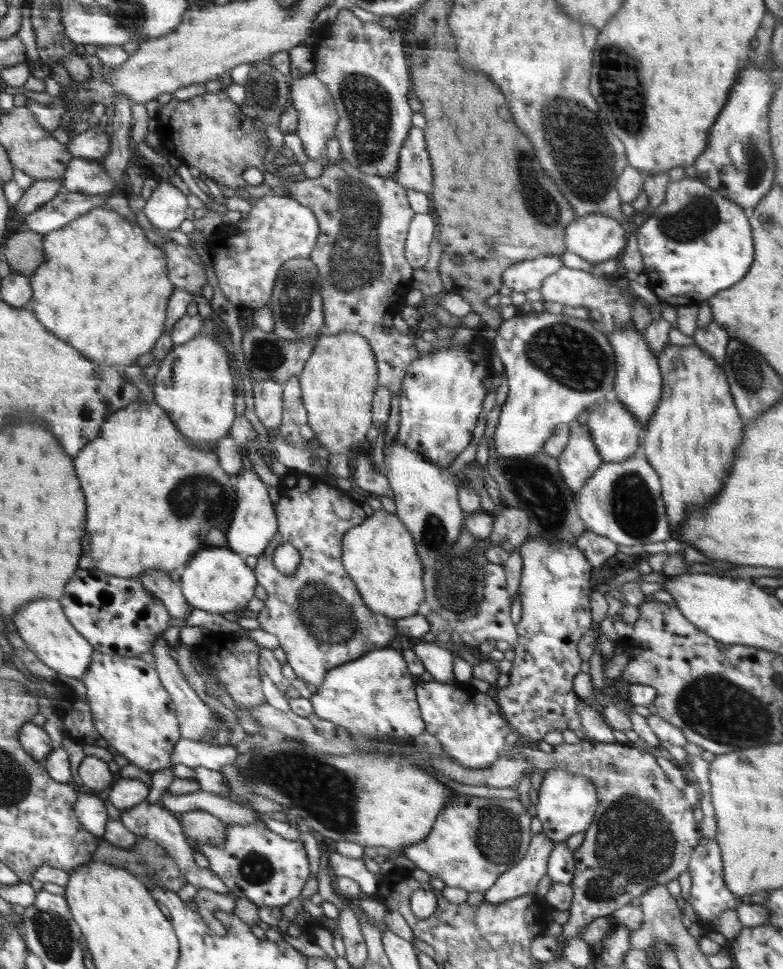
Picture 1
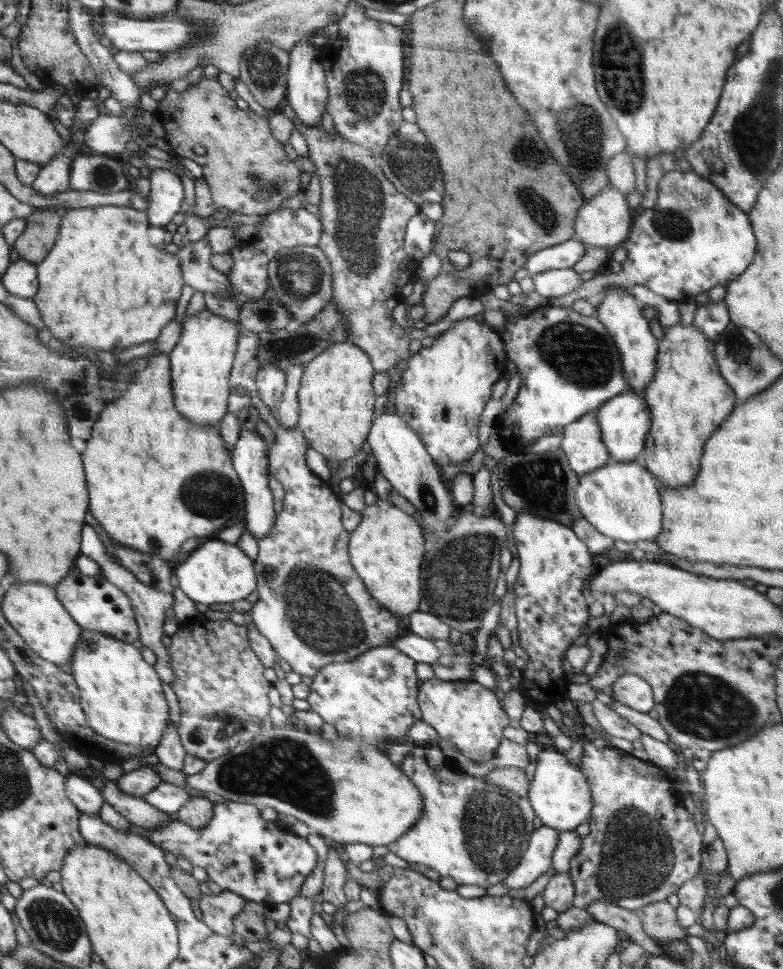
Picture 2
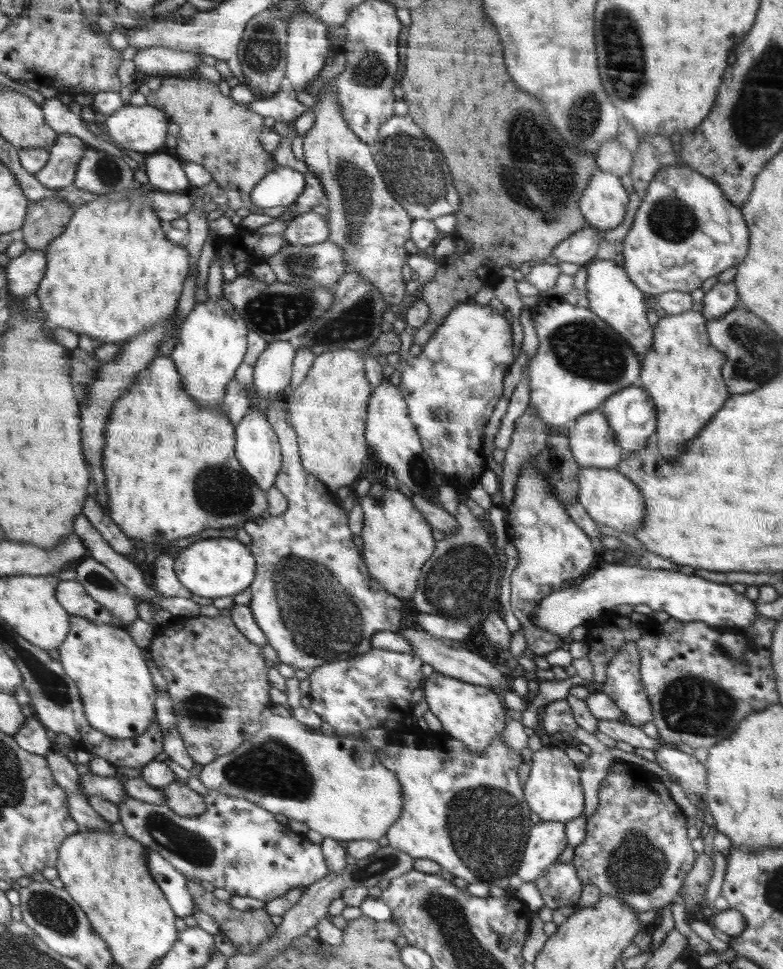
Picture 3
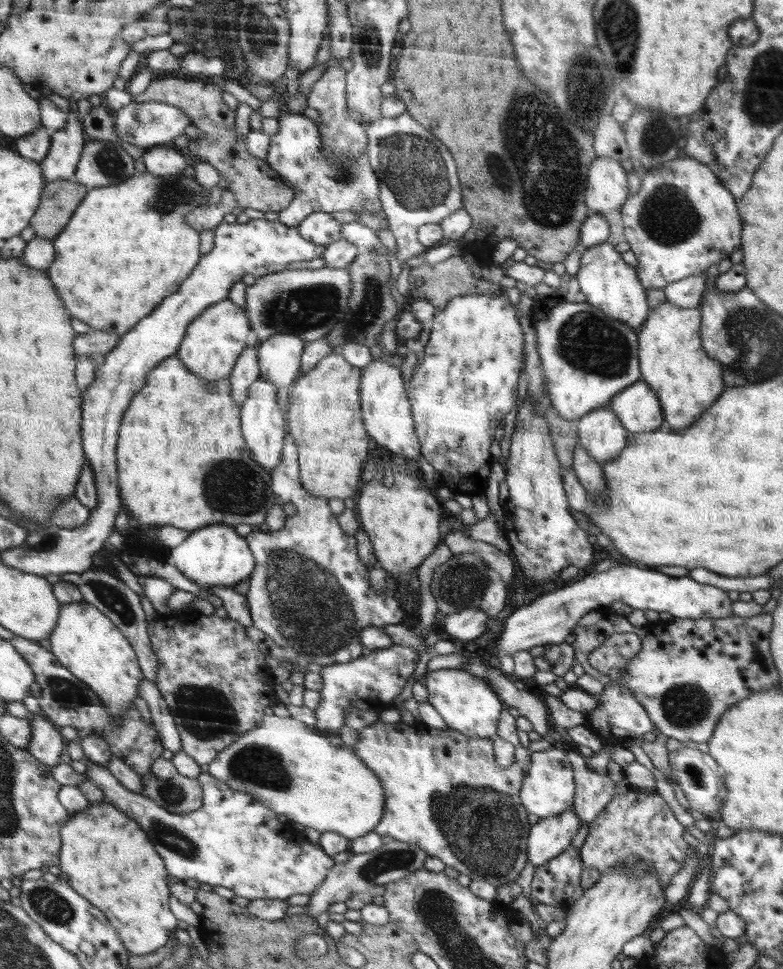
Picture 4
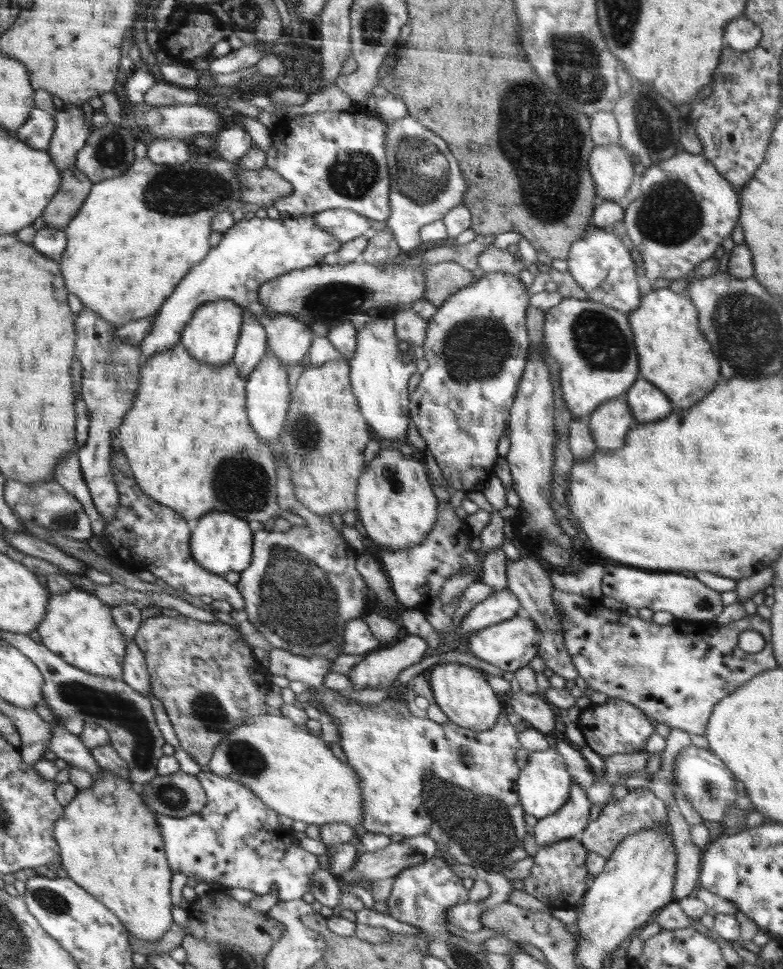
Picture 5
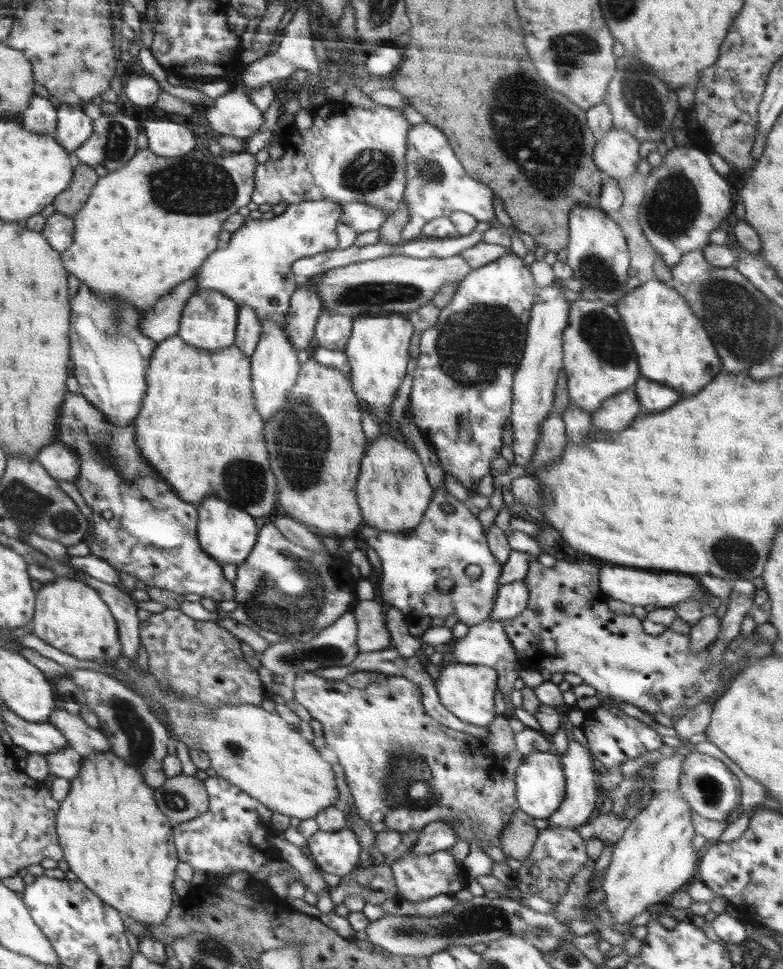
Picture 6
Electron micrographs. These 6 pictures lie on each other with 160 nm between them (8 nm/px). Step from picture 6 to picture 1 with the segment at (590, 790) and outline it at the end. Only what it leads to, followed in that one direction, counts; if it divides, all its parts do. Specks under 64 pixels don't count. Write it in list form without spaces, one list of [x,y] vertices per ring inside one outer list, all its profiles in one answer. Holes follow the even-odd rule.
[[[544,833],[535,835],[525,857],[513,869],[501,874],[485,892],[483,902],[498,904],[532,894],[540,879],[548,873],[548,863],[555,845],[553,839]]]

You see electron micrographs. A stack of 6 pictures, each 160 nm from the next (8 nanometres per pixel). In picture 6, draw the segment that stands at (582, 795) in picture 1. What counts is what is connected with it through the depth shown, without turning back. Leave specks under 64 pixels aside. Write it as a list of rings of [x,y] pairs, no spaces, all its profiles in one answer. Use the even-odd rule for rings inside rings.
[[[552,751],[535,752],[523,757],[522,764],[516,769],[517,804],[520,810],[532,819],[548,819],[560,808],[564,799],[564,773],[560,758]]]

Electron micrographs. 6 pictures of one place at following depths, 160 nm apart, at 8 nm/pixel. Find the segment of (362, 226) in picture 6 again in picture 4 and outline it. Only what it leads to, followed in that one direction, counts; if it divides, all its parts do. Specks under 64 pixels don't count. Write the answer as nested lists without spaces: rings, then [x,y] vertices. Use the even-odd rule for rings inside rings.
[[[330,213],[309,214],[297,229],[310,242],[329,245],[341,238],[340,222],[336,222]]]

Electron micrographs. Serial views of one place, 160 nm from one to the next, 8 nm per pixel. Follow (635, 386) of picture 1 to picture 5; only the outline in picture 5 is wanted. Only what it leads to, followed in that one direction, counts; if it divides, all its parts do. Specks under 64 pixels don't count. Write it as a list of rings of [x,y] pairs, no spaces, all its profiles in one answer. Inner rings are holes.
[[[594,227],[590,234],[579,238],[572,246],[568,272],[586,291],[588,299],[600,302],[622,314],[632,313],[640,307],[640,289],[636,279],[636,266],[632,255],[621,238],[610,228]]]

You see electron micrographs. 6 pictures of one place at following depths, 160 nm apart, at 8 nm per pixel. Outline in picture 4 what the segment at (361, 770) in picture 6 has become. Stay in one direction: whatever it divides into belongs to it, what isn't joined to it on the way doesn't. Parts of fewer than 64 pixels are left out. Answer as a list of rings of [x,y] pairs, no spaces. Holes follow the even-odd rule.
[[[505,711],[497,730],[498,738],[503,738],[515,746],[515,760],[510,766],[506,767],[496,763],[492,739],[470,738],[469,735],[462,734],[448,726],[444,729],[437,729],[426,728],[426,726],[422,724],[422,728],[418,728],[418,724],[416,724],[416,728],[414,728],[413,724],[406,724],[403,721],[391,724],[382,723],[382,721],[378,719],[368,727],[363,725],[359,726],[358,724],[358,734],[360,740],[353,748],[357,750],[358,756],[378,775],[382,783],[382,790],[385,790],[385,814],[382,814],[382,821],[378,823],[378,827],[374,832],[380,834],[382,837],[390,836],[402,842],[415,842],[416,845],[422,847],[422,850],[425,850],[426,855],[440,859],[446,867],[452,867],[454,870],[460,872],[460,874],[466,874],[466,876],[469,876],[471,879],[494,879],[494,882],[498,882],[498,886],[510,886],[510,882],[518,882],[518,878],[522,878],[522,871],[526,870],[526,838],[528,838],[528,832],[531,831],[530,822],[526,820],[526,818],[528,818],[528,811],[525,810],[525,806],[520,804],[518,794],[521,794],[520,788],[522,788],[522,780],[525,780],[524,766],[530,766],[534,746],[538,746],[538,744],[532,742],[532,744],[530,743],[530,747],[524,747],[524,745],[518,742],[514,716],[510,716],[510,713]]]

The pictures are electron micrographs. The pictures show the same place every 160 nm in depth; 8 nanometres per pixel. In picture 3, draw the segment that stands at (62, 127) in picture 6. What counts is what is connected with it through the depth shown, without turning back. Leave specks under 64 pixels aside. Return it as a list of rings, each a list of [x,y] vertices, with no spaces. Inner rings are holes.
[[[57,134],[53,146],[48,150],[49,162],[34,176],[49,189],[64,189],[77,176],[86,144],[75,134]]]

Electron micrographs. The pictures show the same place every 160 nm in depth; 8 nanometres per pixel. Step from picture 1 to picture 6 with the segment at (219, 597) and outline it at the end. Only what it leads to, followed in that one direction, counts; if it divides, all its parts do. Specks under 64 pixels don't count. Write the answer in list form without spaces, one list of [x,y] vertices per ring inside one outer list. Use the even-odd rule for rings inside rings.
[[[207,496],[200,504],[200,516],[197,518],[197,534],[200,536],[201,549],[216,562],[224,564],[242,564],[257,544],[256,522],[246,511],[226,502],[217,496]]]

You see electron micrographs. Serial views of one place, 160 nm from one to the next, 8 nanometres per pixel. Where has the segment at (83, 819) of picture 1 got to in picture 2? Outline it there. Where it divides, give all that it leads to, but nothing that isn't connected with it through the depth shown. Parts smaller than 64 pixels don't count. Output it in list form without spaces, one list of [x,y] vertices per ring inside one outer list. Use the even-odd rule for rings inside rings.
[[[71,770],[66,775],[65,790],[80,813],[98,816],[100,806],[105,804],[100,791],[92,786],[90,781],[81,777],[78,771]]]

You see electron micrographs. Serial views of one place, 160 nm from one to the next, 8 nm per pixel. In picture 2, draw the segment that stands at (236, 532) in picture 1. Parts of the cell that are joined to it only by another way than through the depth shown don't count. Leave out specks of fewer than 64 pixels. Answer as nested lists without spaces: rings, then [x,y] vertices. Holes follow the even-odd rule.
[[[249,424],[242,428],[240,437],[234,445],[234,451],[231,453],[234,470],[237,471],[245,489],[246,518],[243,518],[246,524],[245,530],[248,530],[257,541],[271,532],[271,528],[275,525],[275,518],[277,518],[274,512],[274,498],[268,487],[269,452],[270,448],[258,431]]]

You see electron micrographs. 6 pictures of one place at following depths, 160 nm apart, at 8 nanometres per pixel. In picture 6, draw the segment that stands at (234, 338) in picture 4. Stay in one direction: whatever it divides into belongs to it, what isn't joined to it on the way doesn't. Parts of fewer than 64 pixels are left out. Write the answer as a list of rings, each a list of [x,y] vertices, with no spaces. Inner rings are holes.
[[[219,290],[196,291],[185,303],[177,336],[192,347],[206,351],[228,349],[237,334],[238,304]]]

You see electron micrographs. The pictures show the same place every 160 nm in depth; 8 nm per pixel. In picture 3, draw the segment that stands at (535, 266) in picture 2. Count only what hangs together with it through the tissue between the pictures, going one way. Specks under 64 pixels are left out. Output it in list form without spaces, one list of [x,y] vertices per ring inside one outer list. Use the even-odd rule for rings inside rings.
[[[586,224],[578,229],[572,237],[565,238],[551,254],[557,262],[574,262],[574,264],[586,265],[595,259],[598,246],[603,241],[602,233]]]

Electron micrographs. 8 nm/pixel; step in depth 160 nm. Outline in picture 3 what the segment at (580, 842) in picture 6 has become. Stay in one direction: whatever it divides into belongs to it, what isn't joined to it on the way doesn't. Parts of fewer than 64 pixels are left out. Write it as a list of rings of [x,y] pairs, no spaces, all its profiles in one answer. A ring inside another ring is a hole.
[[[560,860],[554,862],[535,883],[545,905],[551,909],[576,906],[584,885],[574,863]]]

